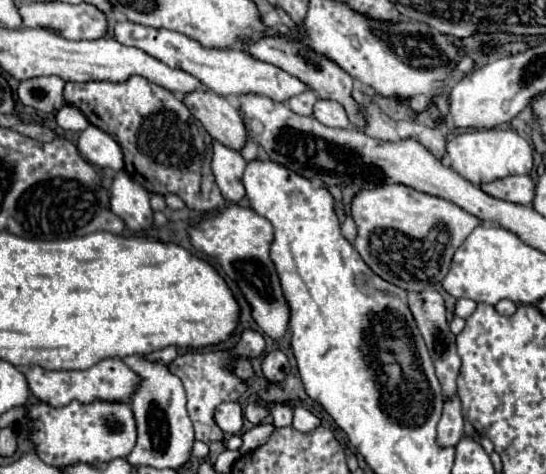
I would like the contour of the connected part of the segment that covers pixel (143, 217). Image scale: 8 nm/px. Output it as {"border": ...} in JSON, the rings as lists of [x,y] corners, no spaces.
{"border":[[[118,171],[112,181],[112,211],[124,219],[130,231],[140,231],[152,225],[152,207],[150,193],[132,181],[124,171]]]}

